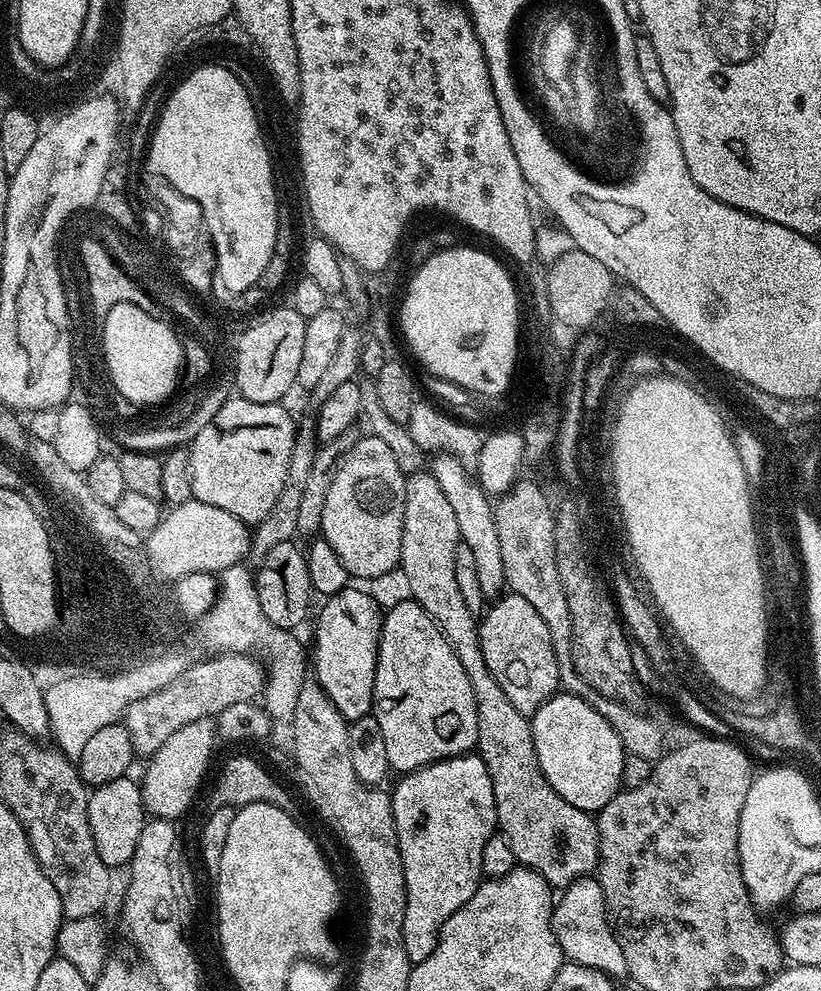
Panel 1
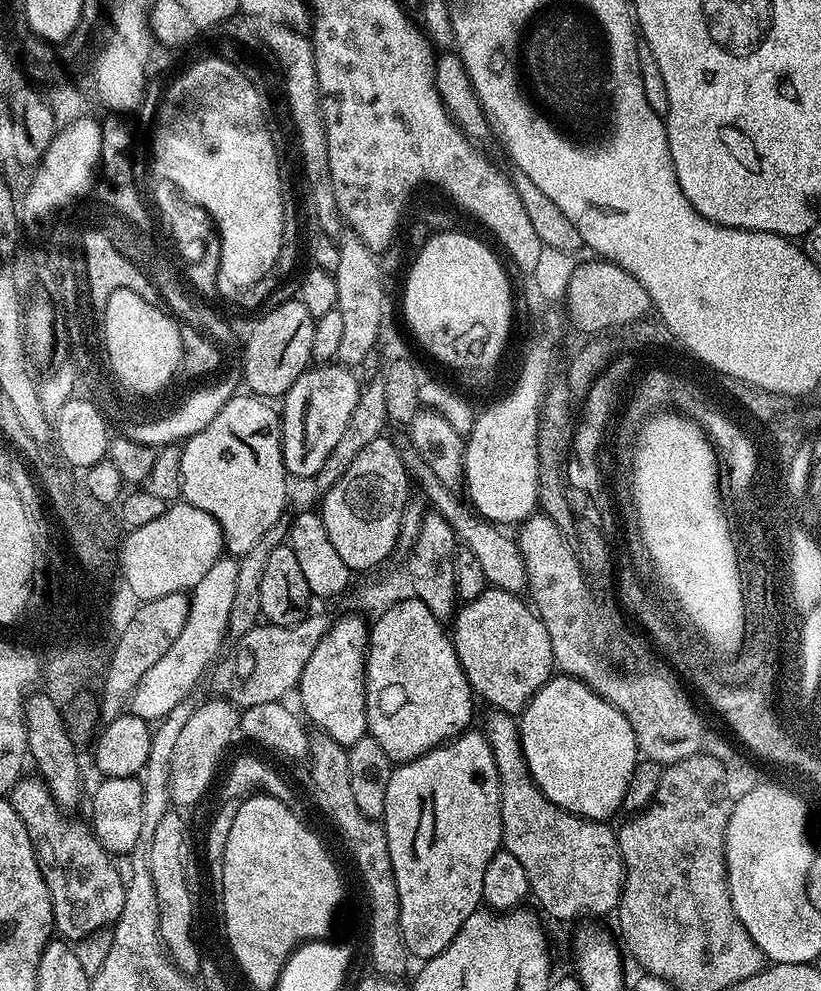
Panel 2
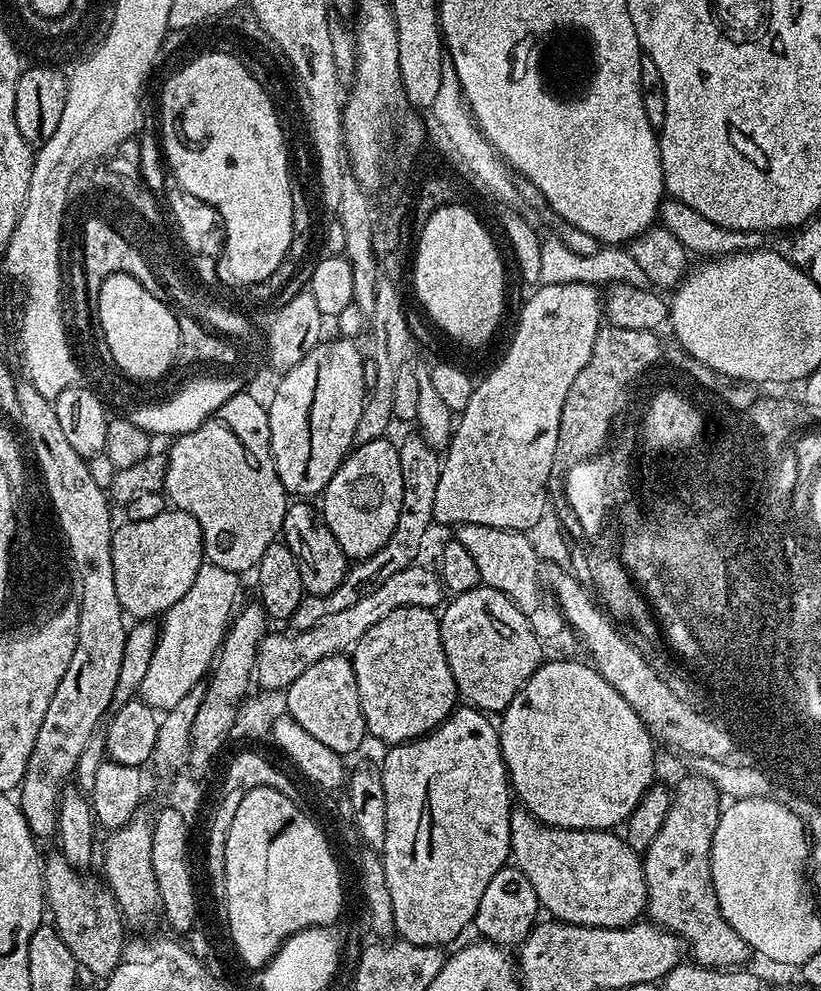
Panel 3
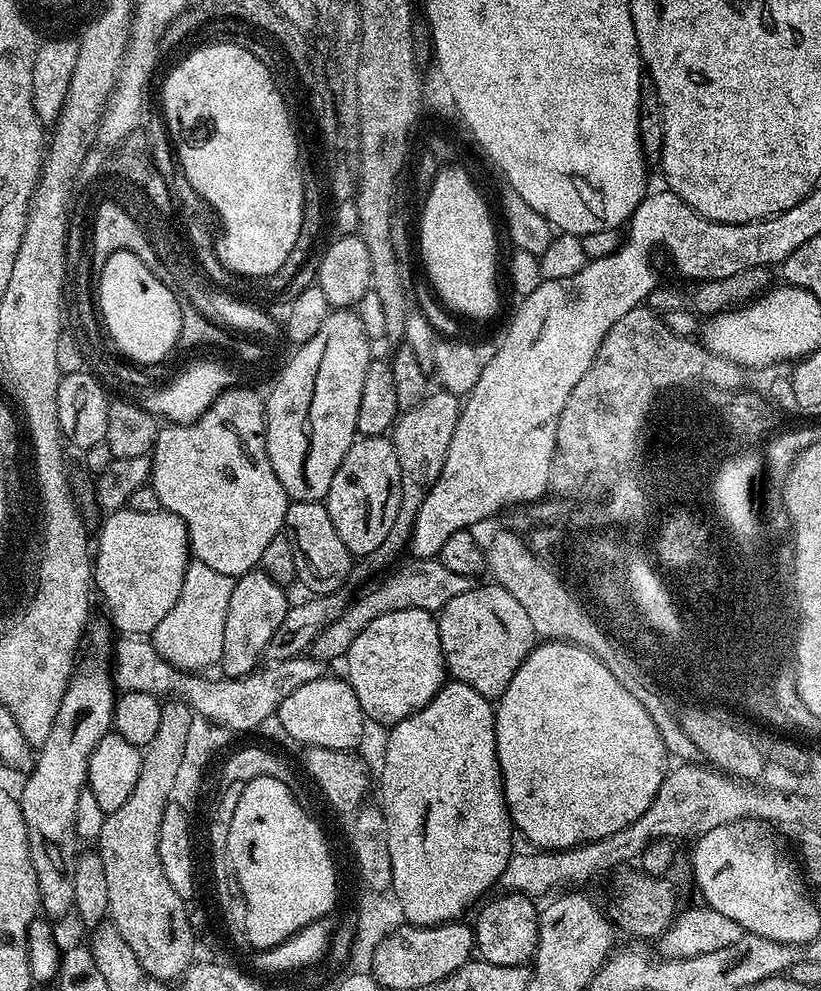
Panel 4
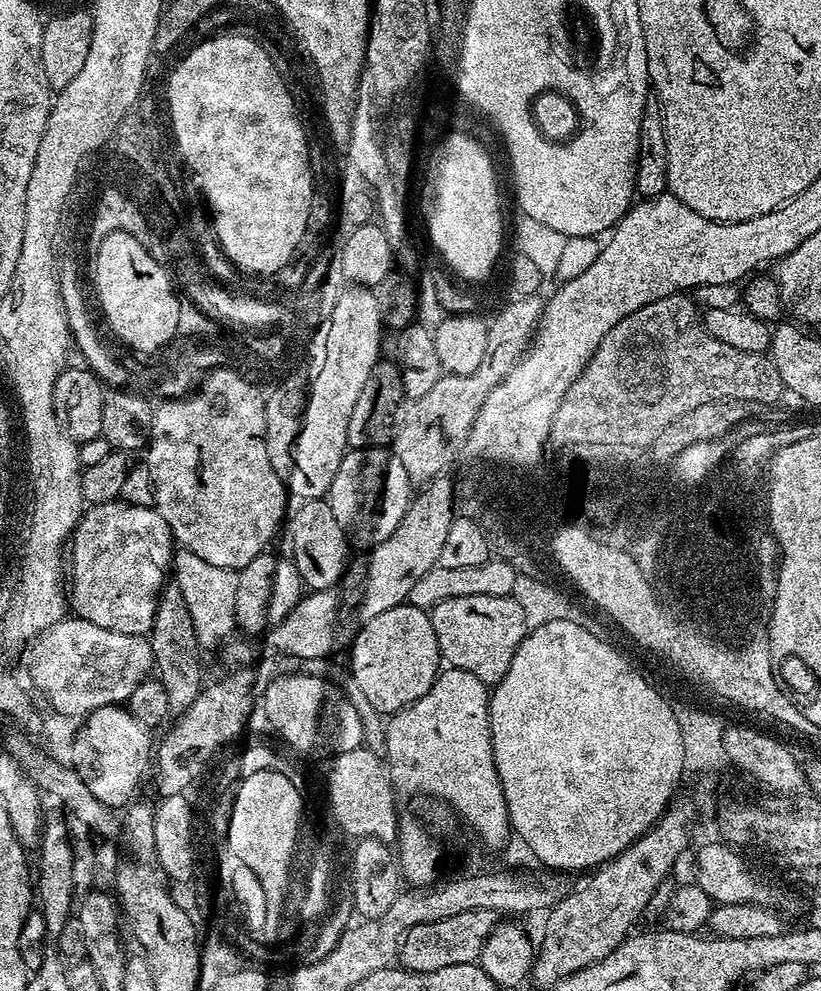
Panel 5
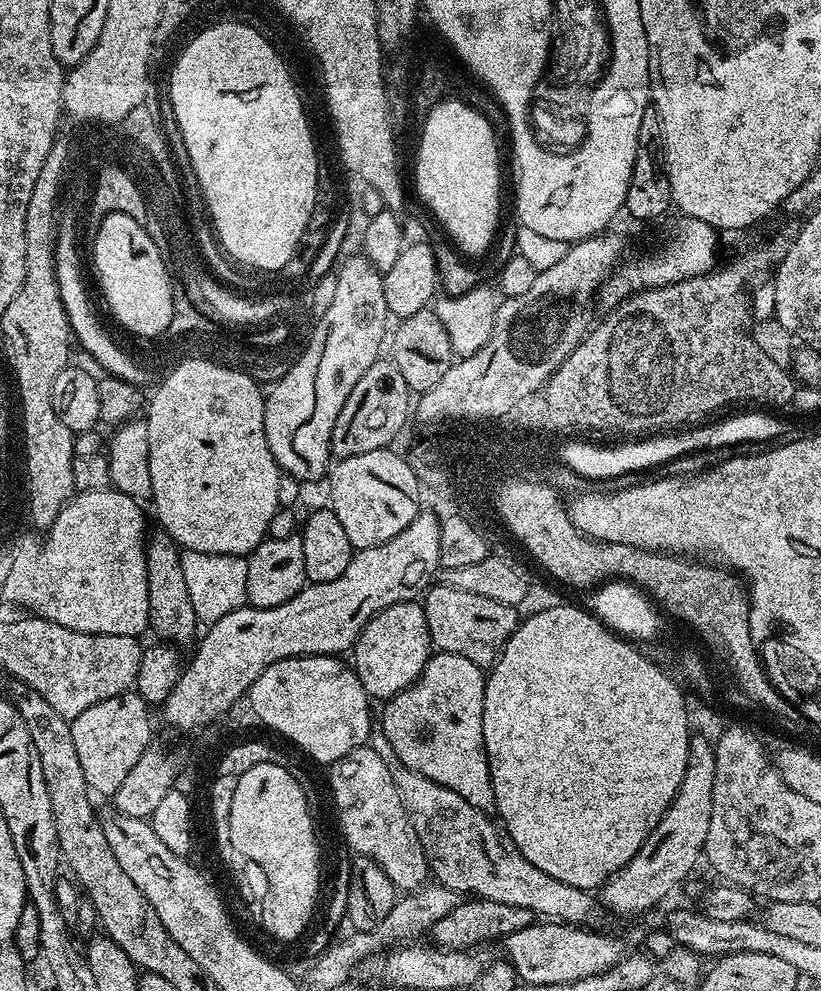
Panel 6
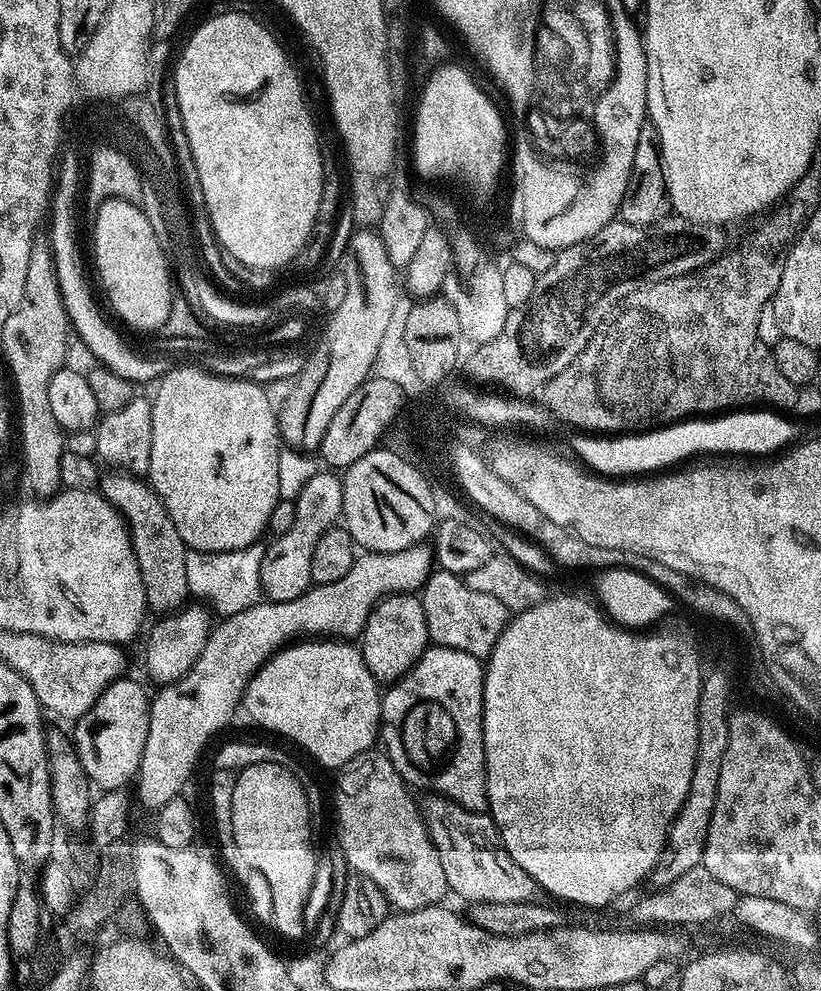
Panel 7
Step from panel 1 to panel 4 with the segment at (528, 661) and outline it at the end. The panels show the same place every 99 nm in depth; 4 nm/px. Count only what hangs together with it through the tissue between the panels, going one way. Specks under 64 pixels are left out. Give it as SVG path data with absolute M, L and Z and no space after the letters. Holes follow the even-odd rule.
M487 582L458 594L440 609L436 625L444 655L444 667L453 681L478 690L486 699L499 701L510 686L510 678L518 674L518 666L532 653L538 643L534 622L522 610L518 598L495 582Z

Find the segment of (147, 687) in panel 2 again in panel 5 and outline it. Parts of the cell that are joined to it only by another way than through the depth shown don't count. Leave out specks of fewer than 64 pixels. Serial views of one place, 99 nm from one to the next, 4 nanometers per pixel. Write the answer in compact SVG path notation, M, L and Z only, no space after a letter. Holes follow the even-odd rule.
M183 550L173 555L171 571L174 573L174 583L178 590L182 590L182 598L190 610L194 634L201 649L219 649L237 631L234 597L238 594L238 571L222 566L210 566L210 562L198 558L198 554Z

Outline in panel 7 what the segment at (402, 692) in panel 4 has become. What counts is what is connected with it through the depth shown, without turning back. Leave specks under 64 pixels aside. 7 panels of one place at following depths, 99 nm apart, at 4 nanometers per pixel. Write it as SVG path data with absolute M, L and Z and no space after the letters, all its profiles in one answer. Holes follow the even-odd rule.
M397 594L384 597L373 608L358 647L370 674L377 682L395 682L416 665L429 644L426 614L422 610L419 595Z

